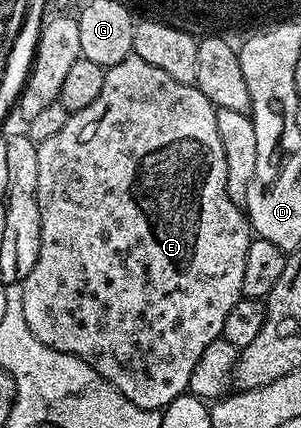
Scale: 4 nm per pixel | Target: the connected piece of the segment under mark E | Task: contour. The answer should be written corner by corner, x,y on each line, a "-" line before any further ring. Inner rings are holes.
132,54
121,62
117,62
117,66
106,69
105,86
101,86
101,94
97,94
94,102
89,102
89,106
85,106
85,110
70,113
65,126
61,126
58,134
53,134
53,138
45,138
45,142
37,145
37,206
41,222
41,242
37,262
33,262
33,270
29,270
29,274
21,282
25,302
25,322
29,322
29,330
33,330
33,334
37,334
37,338
41,338
41,342
45,342
45,346
81,358
81,362
93,366
93,370
97,370
97,374
101,374
125,398
129,398
129,402
133,402
139,408
162,410
167,407
169,402
173,402
178,396
184,395
188,391
189,374
193,374
193,366
197,366
197,358
201,358
201,354
205,351
205,346
209,346
209,342
222,337
225,318
229,314
229,310
233,310
233,306
237,306
237,302
244,299
245,254
249,254
253,233
246,211
240,205
234,204
225,190
225,150
221,150
221,138
217,134
215,109
215,105
211,104
209,98
205,98
205,94
201,94
201,90
194,84
177,82
177,78
169,78
169,74
165,74
165,70
157,70
157,66
149,66
149,62

